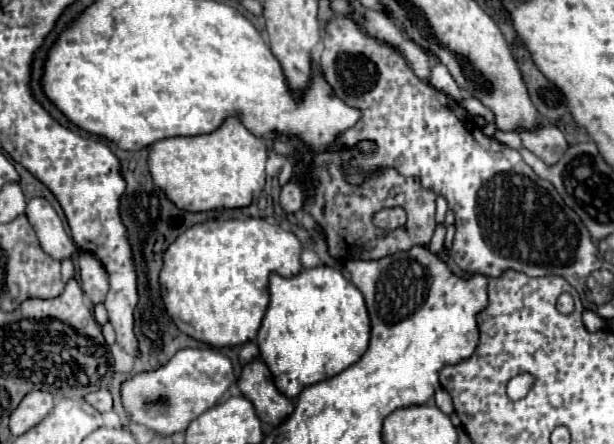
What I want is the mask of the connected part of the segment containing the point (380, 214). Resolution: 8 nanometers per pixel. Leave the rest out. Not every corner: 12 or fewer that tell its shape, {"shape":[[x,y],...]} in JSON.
{"shape":[[401,207],[379,209],[373,223],[379,229],[397,229],[405,223]]}

